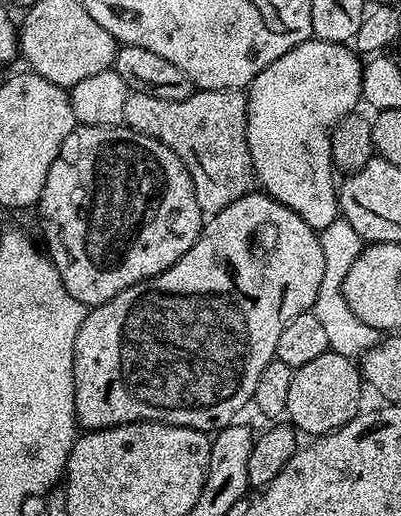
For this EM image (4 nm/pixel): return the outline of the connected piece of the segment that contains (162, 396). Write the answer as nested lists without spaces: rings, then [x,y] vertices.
[[[248,193],[233,205],[221,209],[221,213],[210,216],[204,222],[203,232],[199,239],[169,269],[152,279],[141,281],[105,301],[99,307],[88,310],[85,321],[77,333],[75,342],[75,360],[73,361],[73,377],[75,378],[75,418],[80,428],[89,431],[100,431],[106,427],[116,427],[122,423],[168,423],[178,427],[192,427],[204,433],[214,433],[223,427],[230,427],[240,418],[239,410],[250,404],[255,397],[257,377],[261,377],[265,365],[275,358],[277,337],[281,337],[281,329],[293,317],[312,310],[317,301],[317,289],[321,286],[321,277],[325,274],[325,253],[319,244],[319,236],[293,209],[281,205],[266,193]]]

